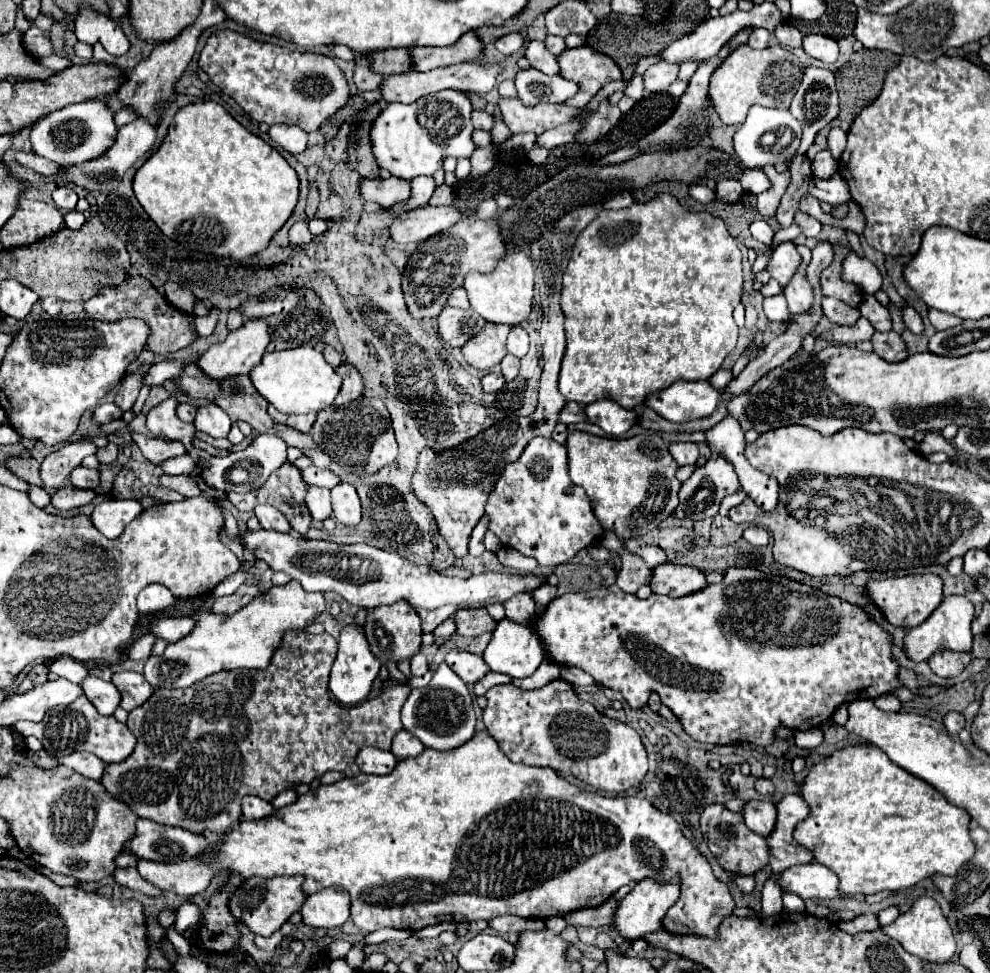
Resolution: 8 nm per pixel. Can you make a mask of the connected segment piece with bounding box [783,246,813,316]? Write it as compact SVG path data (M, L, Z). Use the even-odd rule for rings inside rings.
M799 246L799 254L803 256L803 264L797 270L797 274L793 276L793 280L787 284L787 288L783 290L787 304L789 304L789 312L793 316L807 314L813 308L813 288L809 286L809 282L805 278L805 268L811 260L811 250L807 246Z

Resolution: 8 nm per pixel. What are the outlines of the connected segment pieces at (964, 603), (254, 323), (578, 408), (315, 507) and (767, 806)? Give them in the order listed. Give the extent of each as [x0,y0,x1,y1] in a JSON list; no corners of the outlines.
[[903,596,973,662],[199,320,271,374],[559,402,587,424],[305,486,333,520],[743,800,777,836]]

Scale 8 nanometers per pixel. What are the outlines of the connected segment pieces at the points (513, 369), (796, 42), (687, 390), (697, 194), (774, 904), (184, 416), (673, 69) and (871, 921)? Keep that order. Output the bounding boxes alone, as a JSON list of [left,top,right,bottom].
[[501,354,519,382],[775,24,803,48],[645,380,721,424],[689,184,715,202],[763,880,783,916],[177,404,197,422],[643,62,679,92],[837,914,879,934]]

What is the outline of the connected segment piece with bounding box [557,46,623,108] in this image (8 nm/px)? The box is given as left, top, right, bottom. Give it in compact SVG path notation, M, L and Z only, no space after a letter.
M589 46L569 48L557 56L557 60L561 66L561 76L573 80L579 86L579 92L565 102L567 106L583 108L605 84L623 78L619 66L609 56Z

